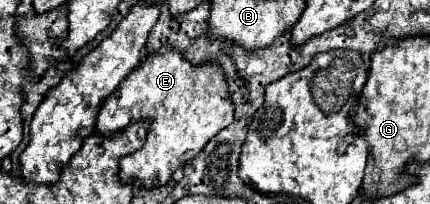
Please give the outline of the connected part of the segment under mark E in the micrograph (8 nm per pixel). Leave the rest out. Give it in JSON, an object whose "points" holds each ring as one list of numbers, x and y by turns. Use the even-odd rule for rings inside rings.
{"points":[[162,46,156,54,148,54,140,62,136,72,126,76,126,80,122,80,122,84,118,84,118,88,106,100,106,104,102,104,98,120,96,120,96,130,104,136,112,136,114,132,126,128,126,124,132,124,132,122,138,122,144,118,152,120,148,136,146,136,146,144,138,152,128,154,120,160,120,178,122,180,130,180,130,178,140,180,142,186,154,188,154,186,166,184,172,178,172,174,176,172,176,168,180,168,188,160,192,160,206,146,206,142,212,136,216,136,222,128,226,128,234,120,234,104,228,98,228,86,226,86,222,68,212,62,190,64,174,46]]}

